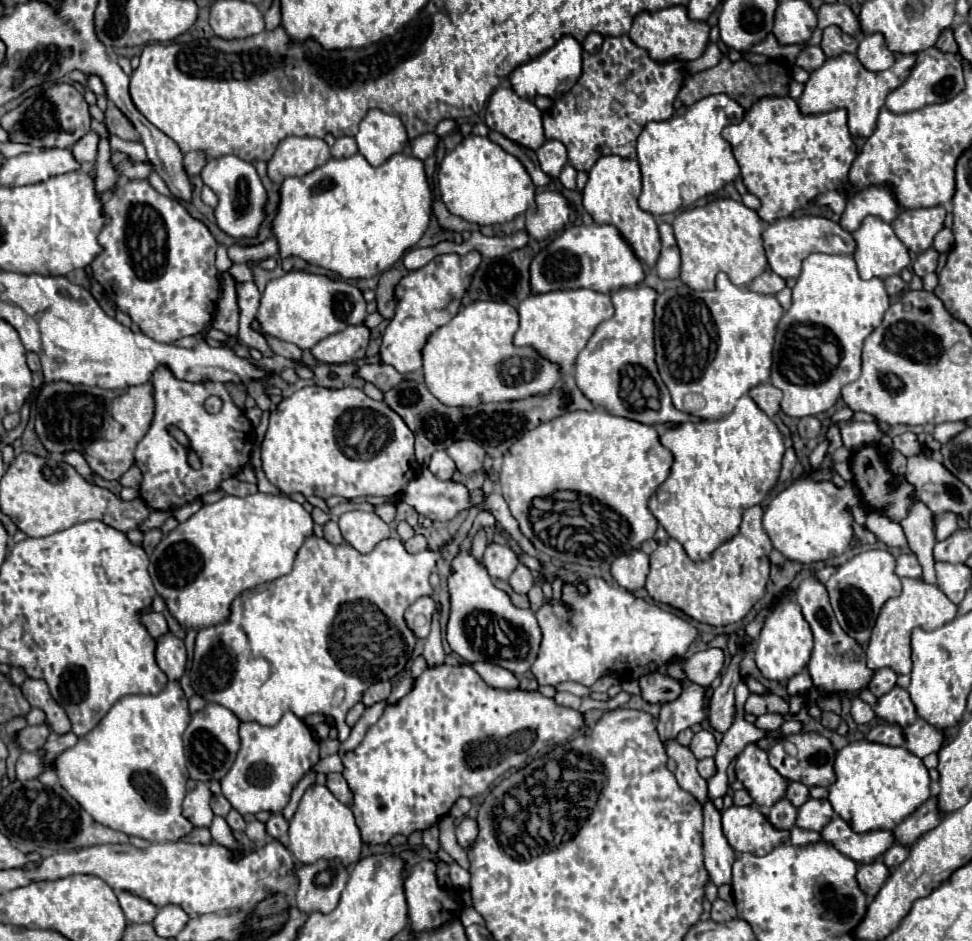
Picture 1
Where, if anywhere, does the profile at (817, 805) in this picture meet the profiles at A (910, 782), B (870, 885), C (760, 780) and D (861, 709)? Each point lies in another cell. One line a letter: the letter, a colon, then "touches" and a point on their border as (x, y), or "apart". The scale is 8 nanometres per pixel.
A: touches (831, 806)
B: apart
C: apart
D: apart

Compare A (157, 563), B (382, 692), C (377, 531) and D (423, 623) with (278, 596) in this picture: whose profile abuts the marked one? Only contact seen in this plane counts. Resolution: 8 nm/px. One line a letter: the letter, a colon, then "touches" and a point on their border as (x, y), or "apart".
A: touches (257, 585)
B: touches (372, 683)
C: touches (366, 552)
D: touches (407, 609)

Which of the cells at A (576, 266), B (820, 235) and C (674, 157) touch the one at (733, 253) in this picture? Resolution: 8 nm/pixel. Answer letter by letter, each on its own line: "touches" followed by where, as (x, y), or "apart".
A: apart
B: touches (763, 247)
C: touches (685, 208)

